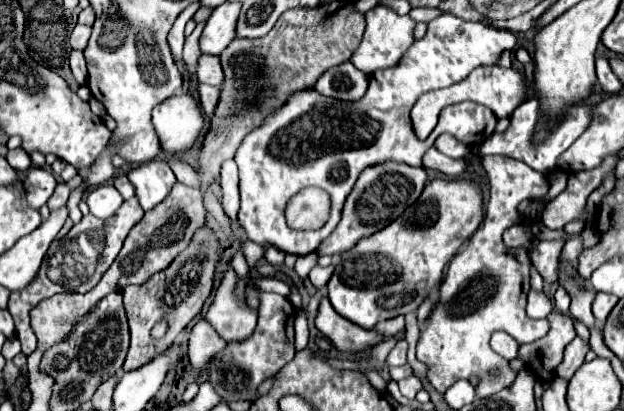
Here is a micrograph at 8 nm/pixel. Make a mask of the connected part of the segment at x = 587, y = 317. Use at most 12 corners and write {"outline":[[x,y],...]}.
{"outline":[[559,268],[559,284],[571,296],[571,318],[595,328],[591,312],[595,290],[579,290]]}

